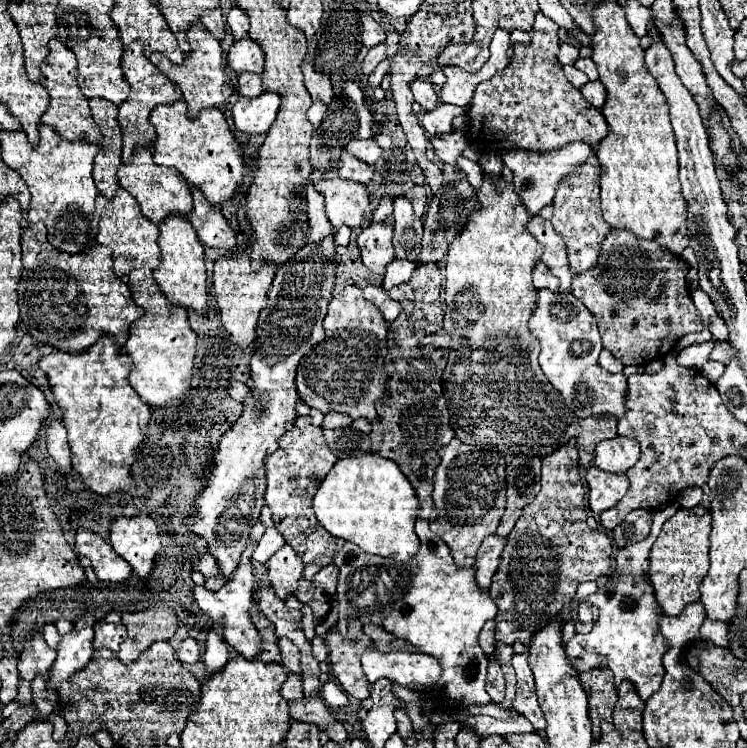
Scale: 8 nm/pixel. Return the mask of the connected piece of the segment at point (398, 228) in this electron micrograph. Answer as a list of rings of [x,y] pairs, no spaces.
[[[405,196],[393,198],[393,246],[397,258],[407,258],[417,262],[421,236],[423,236],[423,222],[415,216],[411,202]]]

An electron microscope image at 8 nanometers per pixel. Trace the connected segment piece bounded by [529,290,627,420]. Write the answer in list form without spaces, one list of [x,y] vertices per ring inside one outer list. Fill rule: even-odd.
[[[537,292],[537,308],[529,320],[531,334],[541,342],[539,364],[553,388],[563,396],[565,406],[575,414],[575,418],[589,418],[597,414],[613,414],[621,418],[625,414],[625,394],[627,378],[623,374],[611,374],[599,366],[601,336],[597,320],[593,314],[569,292]],[[579,386],[587,386],[587,398],[591,402],[573,402],[579,396]]]

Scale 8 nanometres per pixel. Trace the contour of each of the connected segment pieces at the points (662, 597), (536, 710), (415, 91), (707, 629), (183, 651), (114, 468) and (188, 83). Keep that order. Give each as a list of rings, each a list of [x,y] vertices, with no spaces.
[[[695,506],[695,508],[679,508],[675,516],[671,516],[665,524],[663,530],[659,534],[659,538],[655,540],[653,548],[651,548],[651,584],[655,588],[655,598],[661,606],[661,610],[667,616],[677,616],[679,612],[683,612],[683,608],[691,602],[699,600],[699,584],[701,580],[707,576],[709,570],[709,532],[711,532],[711,514],[707,508],[703,506]]]
[[[527,652],[513,656],[513,668],[517,672],[517,696],[511,706],[513,710],[523,714],[537,732],[543,732],[545,718],[537,704],[537,696],[533,694],[533,678],[531,678],[531,668],[527,664]]]
[[[415,78],[415,80],[411,80],[409,88],[411,88],[411,94],[413,94],[415,102],[421,104],[425,110],[433,110],[435,106],[439,106],[439,98],[437,98],[437,92],[433,90],[431,82]]]
[[[705,618],[701,624],[701,638],[715,644],[715,646],[729,646],[729,638],[727,638],[727,622],[721,620],[709,620]]]
[[[185,638],[177,650],[177,658],[181,662],[187,662],[187,664],[195,664],[199,662],[199,646],[193,638]]]
[[[101,336],[95,346],[83,352],[53,350],[39,360],[39,368],[45,372],[55,394],[55,402],[63,410],[63,424],[69,432],[71,464],[83,476],[83,482],[103,496],[131,488],[129,466],[131,460],[135,460],[137,446],[141,446],[145,438],[151,414],[149,406],[143,404],[127,382],[131,358],[119,352],[125,350],[117,346],[113,338]]]
[[[191,22],[189,30],[187,30],[187,42],[191,46],[191,52],[183,58],[183,64],[173,64],[171,60],[167,60],[163,54],[153,52],[151,54],[151,62],[163,70],[163,74],[167,74],[167,78],[181,90],[183,100],[187,102],[187,114],[191,118],[197,118],[197,114],[203,108],[211,108],[211,106],[223,106],[235,92],[231,80],[227,78],[225,72],[225,58],[223,58],[223,50],[219,46],[219,40],[215,36],[211,36],[211,32],[201,24],[201,22]]]

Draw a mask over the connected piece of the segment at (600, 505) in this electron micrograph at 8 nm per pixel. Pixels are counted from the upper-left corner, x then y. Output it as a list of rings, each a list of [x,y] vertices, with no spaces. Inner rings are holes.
[[[591,466],[585,478],[589,486],[589,506],[593,514],[601,514],[613,508],[629,490],[629,480],[625,474],[603,472],[597,466]]]

